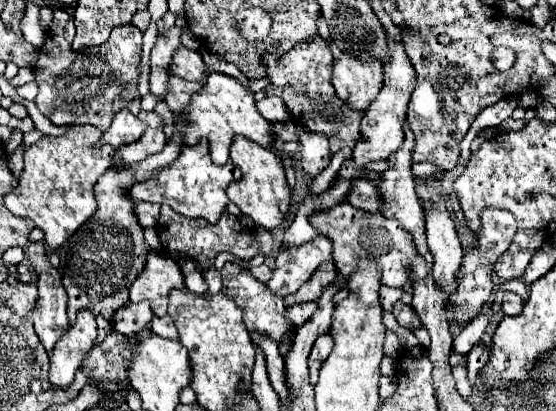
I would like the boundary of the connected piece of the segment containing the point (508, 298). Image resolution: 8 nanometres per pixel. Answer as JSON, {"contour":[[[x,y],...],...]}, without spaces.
{"contour":[[[505,293],[505,299],[503,299],[503,313],[509,315],[509,317],[513,317],[513,315],[521,313],[521,309],[523,309],[521,297],[515,295],[515,293]]]}

